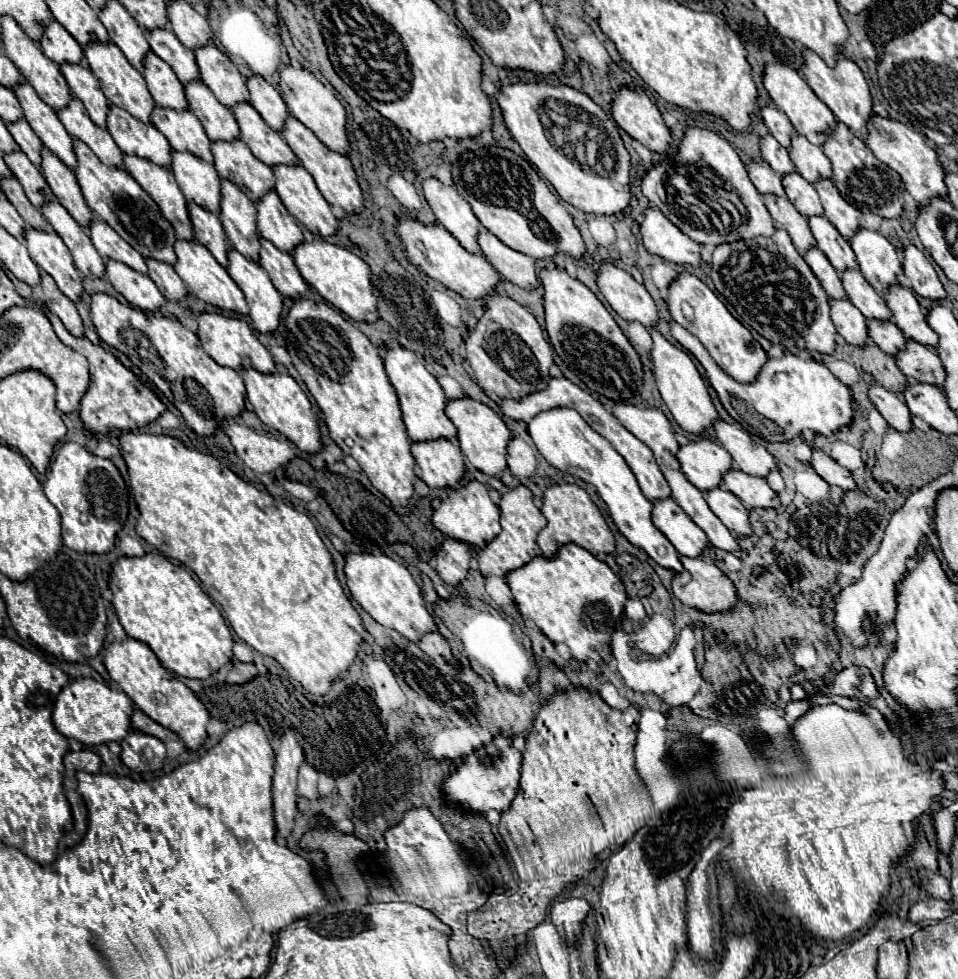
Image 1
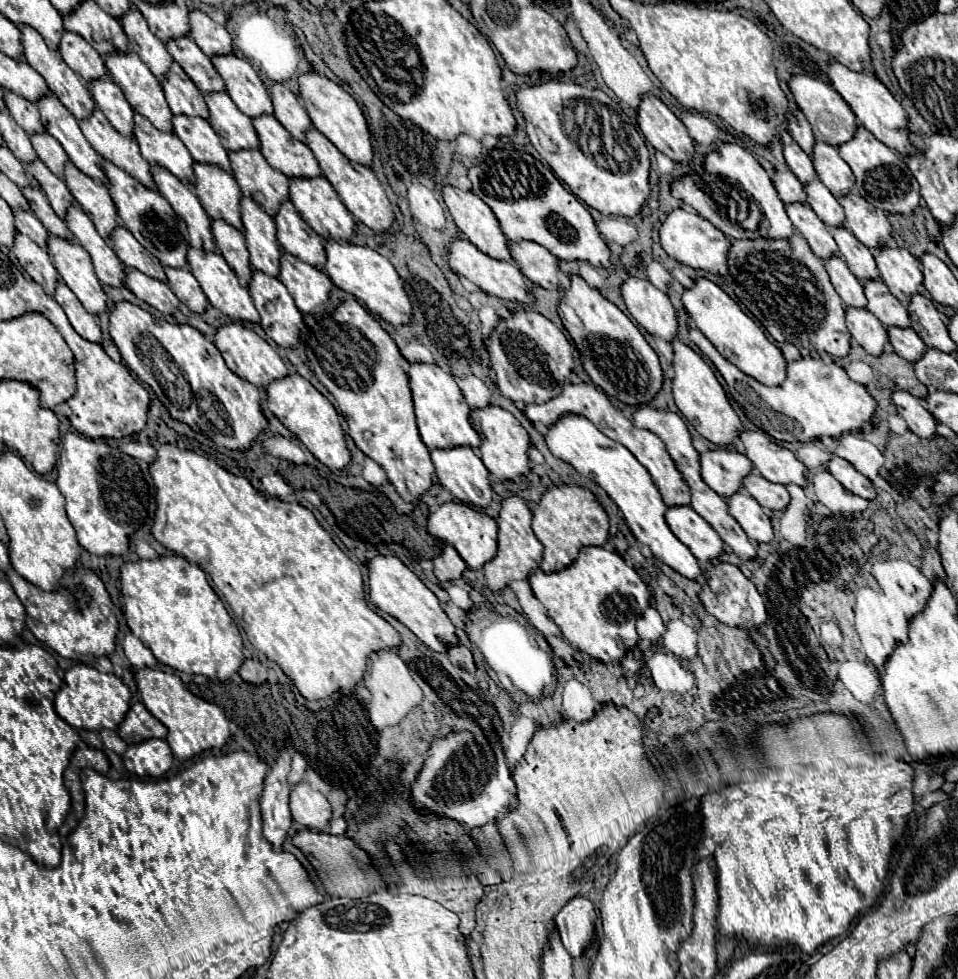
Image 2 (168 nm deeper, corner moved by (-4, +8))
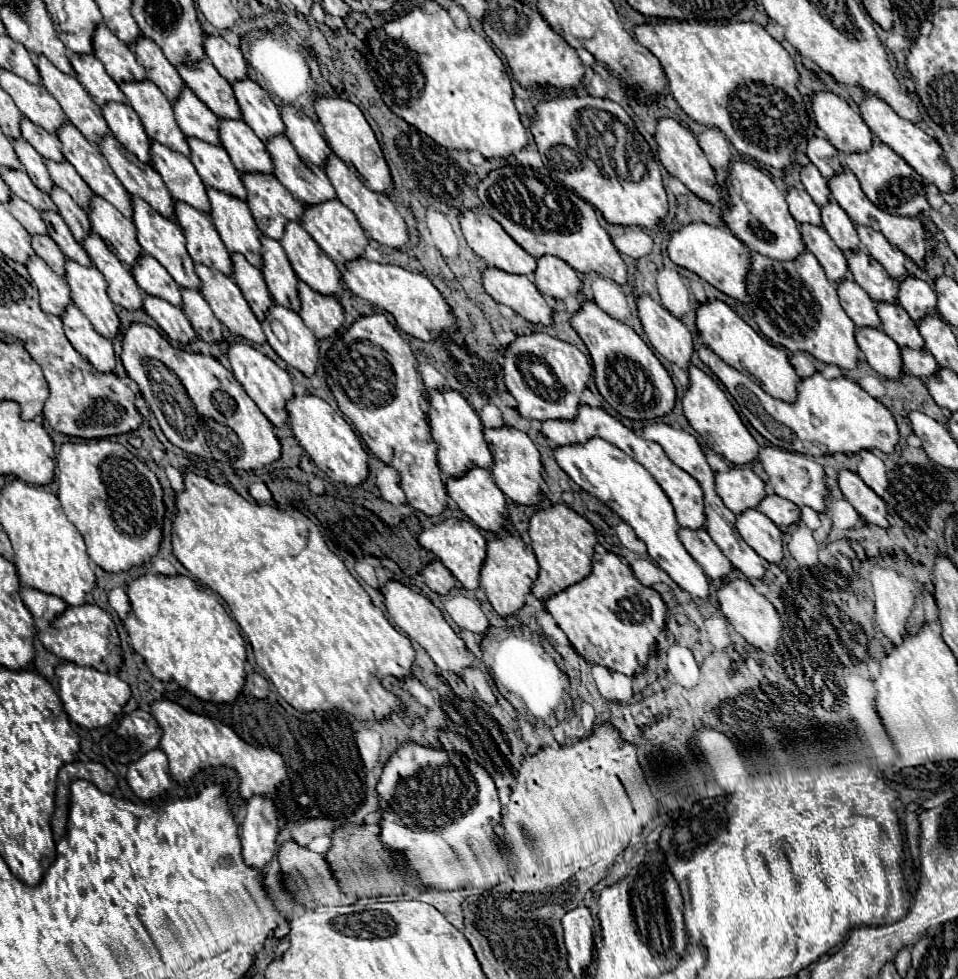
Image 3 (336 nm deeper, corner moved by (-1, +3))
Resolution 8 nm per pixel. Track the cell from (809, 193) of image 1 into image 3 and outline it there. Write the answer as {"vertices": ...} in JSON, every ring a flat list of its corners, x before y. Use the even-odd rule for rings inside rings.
{"vertices":[[829,202,827,206,821,208,821,220,823,228,827,234,833,238,833,242,843,250,843,252,857,252,861,242,855,230,855,224,847,216,847,212,837,204]]}

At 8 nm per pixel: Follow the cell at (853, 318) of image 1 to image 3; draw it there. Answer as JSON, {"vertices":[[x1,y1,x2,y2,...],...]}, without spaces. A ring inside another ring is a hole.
{"vertices":[[857,328,857,344,865,354,869,366,885,380,899,380,903,374,901,348,877,328]]}

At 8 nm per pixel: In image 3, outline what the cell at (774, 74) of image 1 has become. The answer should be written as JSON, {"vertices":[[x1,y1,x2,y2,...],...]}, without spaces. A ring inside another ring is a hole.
{"vertices":[[833,92,813,94,813,114,817,126,839,152,867,152,873,144,873,132,843,98]]}

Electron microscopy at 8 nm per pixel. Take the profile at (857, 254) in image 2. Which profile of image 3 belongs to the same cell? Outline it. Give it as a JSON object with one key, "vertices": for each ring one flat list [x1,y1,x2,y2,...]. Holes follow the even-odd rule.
{"vertices":[[865,250,847,252,849,272,853,280,871,296,873,302,897,302,897,284,887,276,877,260,873,260]]}

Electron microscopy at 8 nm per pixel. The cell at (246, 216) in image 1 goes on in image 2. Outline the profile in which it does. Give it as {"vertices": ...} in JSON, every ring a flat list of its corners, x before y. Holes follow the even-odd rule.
{"vertices":[[252,197,240,199,240,215,244,223,242,233,246,239,252,267,276,277,280,267,278,261,280,253,278,253,274,219]]}

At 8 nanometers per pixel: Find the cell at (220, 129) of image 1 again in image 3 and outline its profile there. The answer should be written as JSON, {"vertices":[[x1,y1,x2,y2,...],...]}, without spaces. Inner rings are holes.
{"vertices":[[221,120,221,144,241,174,273,174,273,160,267,146,243,120]]}

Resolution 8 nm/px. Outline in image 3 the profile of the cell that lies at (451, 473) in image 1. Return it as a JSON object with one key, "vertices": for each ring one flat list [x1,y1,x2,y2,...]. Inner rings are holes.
{"vertices":[[471,468,465,476,461,478,451,478,447,480,447,492,449,496,455,500,455,504,459,506,459,510,469,516,469,520,487,532,501,532,509,520,509,510,507,510,507,500,505,494,497,488,493,474,489,470,483,468]]}

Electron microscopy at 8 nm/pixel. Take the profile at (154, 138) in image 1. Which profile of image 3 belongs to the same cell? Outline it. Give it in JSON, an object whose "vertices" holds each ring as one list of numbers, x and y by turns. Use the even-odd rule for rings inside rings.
{"vertices":[[153,142,151,144,151,164,161,174,167,190,177,202,185,202,199,212,209,214,207,188,201,182,195,166,189,158,173,152,171,148]]}

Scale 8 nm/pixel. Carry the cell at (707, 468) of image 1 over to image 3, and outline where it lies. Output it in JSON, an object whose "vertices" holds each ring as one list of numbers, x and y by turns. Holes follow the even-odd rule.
{"vertices":[[749,466,731,468,729,472,717,472,715,482,717,494,723,498,725,506,737,516,745,510,757,508,759,502,767,496,765,482]]}

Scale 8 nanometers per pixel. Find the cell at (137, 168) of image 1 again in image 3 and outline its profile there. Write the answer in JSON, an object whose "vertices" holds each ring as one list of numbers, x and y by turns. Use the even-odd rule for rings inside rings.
{"vertices":[[175,202,175,218,185,232,187,252,191,254,193,262,205,264,213,270,223,272,225,276,231,276,231,254,225,244,221,244,221,236,217,236,217,228,213,228,209,214,203,214,185,202]]}

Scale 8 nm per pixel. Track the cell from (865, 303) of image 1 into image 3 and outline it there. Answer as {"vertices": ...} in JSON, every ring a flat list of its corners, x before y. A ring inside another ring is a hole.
{"vertices":[[877,304,877,314,881,318,881,330,893,338,901,348,913,348,923,350,925,342,919,334,917,324,911,320,911,316,899,306,899,304]]}

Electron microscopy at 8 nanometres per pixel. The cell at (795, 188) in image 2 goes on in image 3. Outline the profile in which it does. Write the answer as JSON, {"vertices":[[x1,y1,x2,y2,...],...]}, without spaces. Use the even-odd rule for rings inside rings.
{"vertices":[[791,188,787,194,787,204,793,218,799,224,815,224,821,226,821,208,813,202,813,198,803,188]]}

